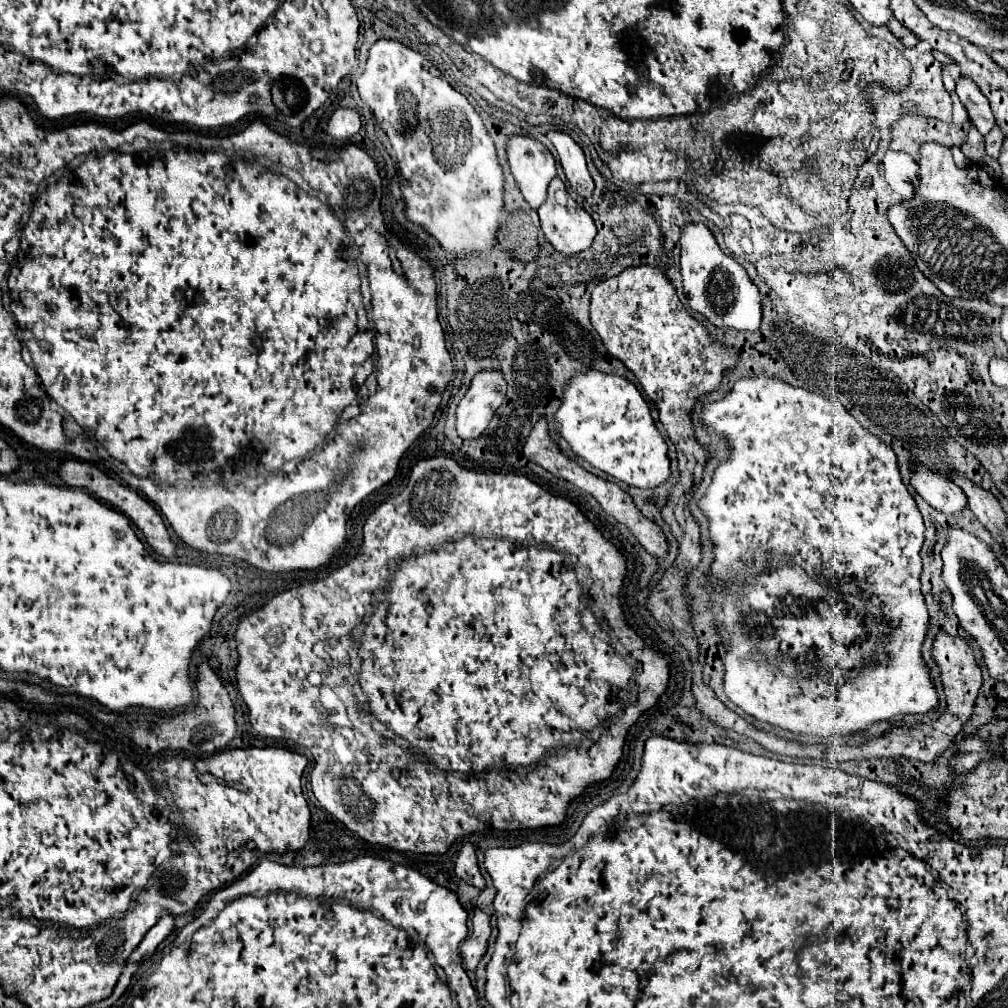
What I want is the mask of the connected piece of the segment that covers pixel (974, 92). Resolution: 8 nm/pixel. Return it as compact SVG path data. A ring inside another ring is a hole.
M963 76L957 78L957 96L961 104L967 108L971 122L977 126L981 134L987 134L993 128L993 112L991 106L987 104L985 96L979 92L979 86Z

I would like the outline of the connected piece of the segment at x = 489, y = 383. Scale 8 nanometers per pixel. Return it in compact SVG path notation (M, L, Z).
M495 368L481 370L457 406L457 434L461 438L481 436L495 410L503 404L505 392L507 382L503 372Z

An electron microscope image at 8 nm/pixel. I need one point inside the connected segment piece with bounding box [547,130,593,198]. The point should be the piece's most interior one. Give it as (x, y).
(571, 156)

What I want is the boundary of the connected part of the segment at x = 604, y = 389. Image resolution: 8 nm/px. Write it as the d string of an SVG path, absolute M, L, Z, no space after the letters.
M595 370L571 378L565 386L557 422L561 436L577 456L629 486L657 488L671 476L667 444L651 418L649 404L643 400L637 386L623 376Z

